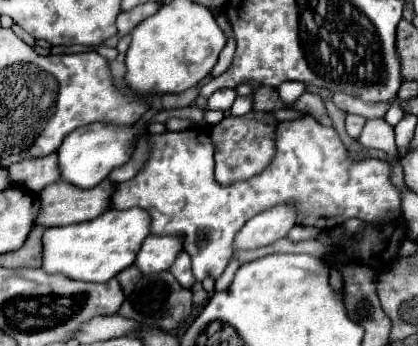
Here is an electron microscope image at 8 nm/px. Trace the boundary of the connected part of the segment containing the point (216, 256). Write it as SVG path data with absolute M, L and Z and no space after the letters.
M312 115L294 121L278 123L276 131L276 157L272 163L248 181L236 181L232 185L220 185L214 179L214 147L206 131L192 127L180 133L162 133L150 135L150 157L142 171L126 181L116 183L114 193L110 197L110 209L130 209L140 207L150 213L150 233L152 235L170 235L184 239L184 251L192 257L192 271L198 281L212 277L218 279L232 257L232 241L234 235L244 227L244 223L260 211L266 211L280 203L296 203L298 211L296 225L332 229L342 225L350 217L358 217L360 221L374 223L384 221L400 209L400 193L390 183L390 165L382 159L364 159L362 163L350 163L346 157L346 147L336 133L334 127L320 125Z

